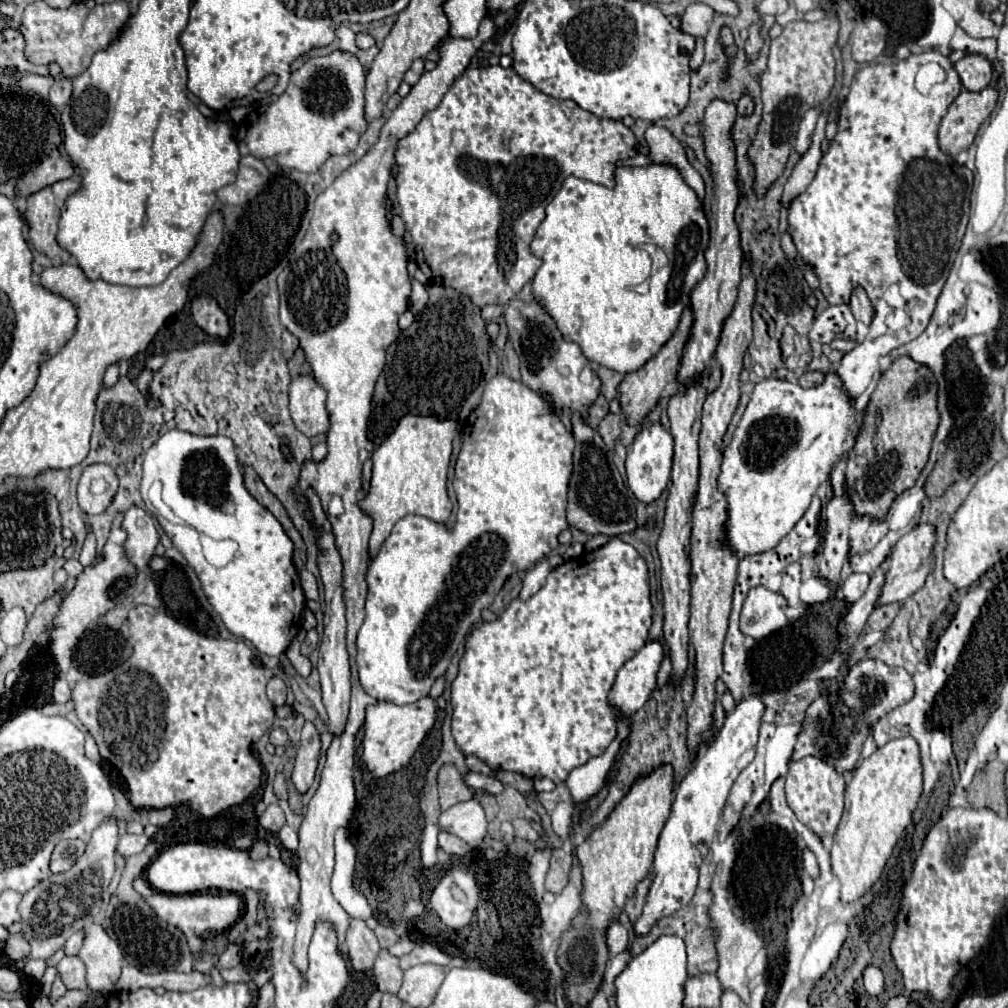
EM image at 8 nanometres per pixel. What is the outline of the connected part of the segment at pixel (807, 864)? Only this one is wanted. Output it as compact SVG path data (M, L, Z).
M805 848L803 854L801 854L801 860L803 860L803 870L805 870L811 878L817 878L817 876L819 876L819 866L817 866L817 860L815 860L813 852Z

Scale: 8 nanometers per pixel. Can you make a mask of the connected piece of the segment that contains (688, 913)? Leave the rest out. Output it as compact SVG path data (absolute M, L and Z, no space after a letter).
M705 856L703 864L701 864L701 870L699 870L701 884L697 884L697 892L695 892L693 900L685 908L681 908L679 912L675 912L673 916L667 916L667 918L659 920L647 936L633 938L631 952L633 954L641 954L659 936L663 936L663 934L675 934L675 936L683 938L683 942L687 946L687 972L689 972L689 976L697 976L697 974L705 974L705 972L715 972L717 970L717 956L715 956L715 944L713 944L713 938L711 938L711 932L709 932L709 916L707 916L707 908L709 908L709 904L713 900L713 894L709 890L713 872L715 872L715 864L711 862L711 856Z

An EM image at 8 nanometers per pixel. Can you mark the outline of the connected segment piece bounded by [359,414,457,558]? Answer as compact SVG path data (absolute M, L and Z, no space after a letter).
M407 414L397 424L395 432L373 452L371 488L369 488L367 496L363 496L359 500L359 508L363 510L363 514L371 516L371 520L373 520L373 532L371 532L371 540L369 540L369 558L375 558L381 544L391 534L391 528L407 514L419 514L419 516L425 516L425 518L441 522L441 524L447 522L447 518L451 516L451 510L453 510L451 500L447 496L447 470L449 470L449 462L451 462L451 452L453 452L451 442L453 442L455 432L457 432L457 424L453 420L441 422L435 416L423 418L423 416Z

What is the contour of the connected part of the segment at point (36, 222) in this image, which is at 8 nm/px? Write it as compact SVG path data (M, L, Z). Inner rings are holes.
M67 178L59 180L27 198L27 210L23 214L27 222L27 238L29 244L35 246L35 250L43 252L51 260L59 258L61 262L69 262L69 254L57 244L55 234L57 234L57 222L59 222L59 212L67 196L79 190L79 180Z

